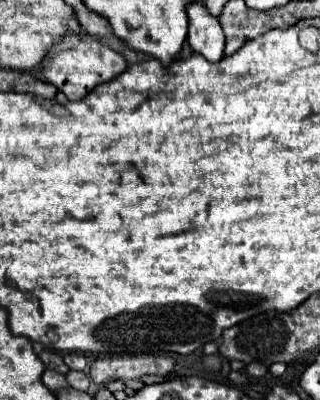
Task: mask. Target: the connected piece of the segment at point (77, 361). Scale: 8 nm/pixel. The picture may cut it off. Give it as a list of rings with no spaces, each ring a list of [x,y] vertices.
[[[77,351],[65,353],[63,359],[65,359],[65,363],[69,365],[69,369],[79,369],[79,371],[81,371],[81,369],[85,369],[85,365],[87,365],[85,355],[83,355],[83,353],[77,353]]]

